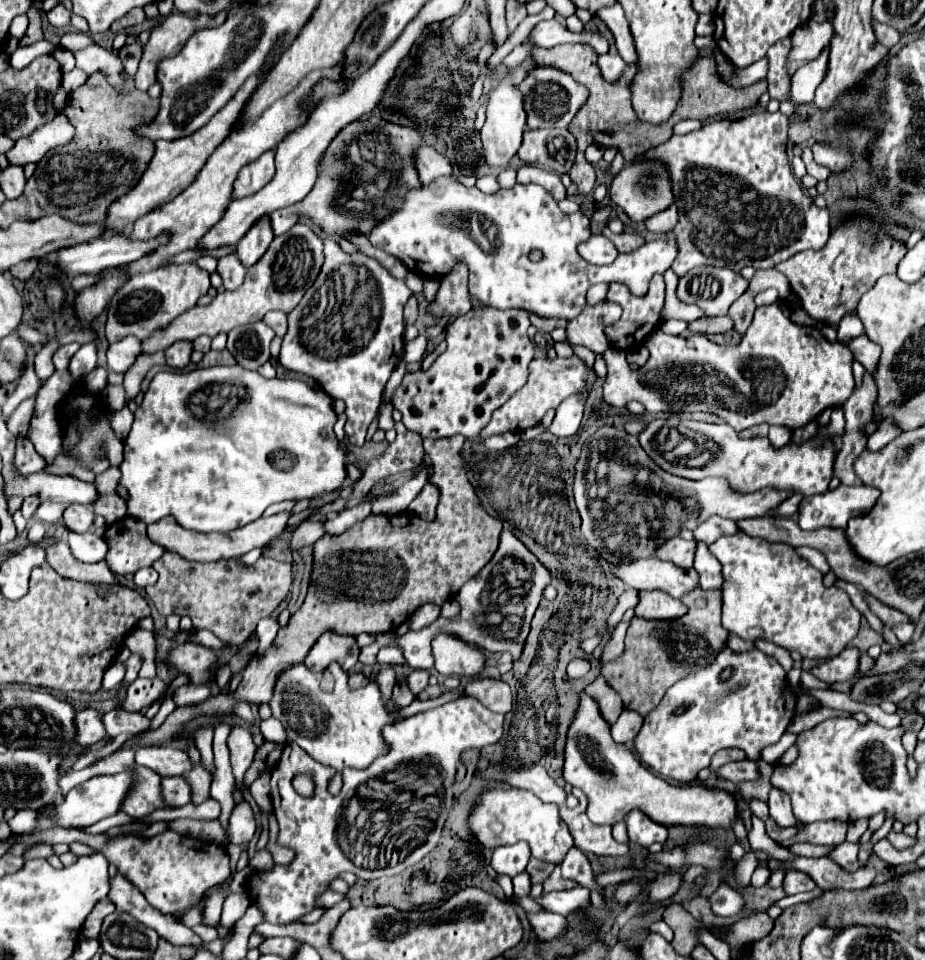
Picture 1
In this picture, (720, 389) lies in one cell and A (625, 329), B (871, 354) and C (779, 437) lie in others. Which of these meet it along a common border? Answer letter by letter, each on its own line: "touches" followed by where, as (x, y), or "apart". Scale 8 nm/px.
A: touches (650, 334)
B: touches (850, 351)
C: touches (783, 426)

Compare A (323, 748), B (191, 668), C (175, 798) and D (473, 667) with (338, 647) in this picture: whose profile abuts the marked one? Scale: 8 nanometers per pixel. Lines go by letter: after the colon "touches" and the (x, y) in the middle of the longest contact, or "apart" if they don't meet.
A: touches (326, 668)
B: apart
C: apart
D: apart

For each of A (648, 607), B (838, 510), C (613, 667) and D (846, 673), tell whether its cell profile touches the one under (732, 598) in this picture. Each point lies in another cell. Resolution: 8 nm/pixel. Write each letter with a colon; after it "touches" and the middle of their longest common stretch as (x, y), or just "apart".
A: apart
B: apart
C: touches (721, 613)
D: touches (835, 655)

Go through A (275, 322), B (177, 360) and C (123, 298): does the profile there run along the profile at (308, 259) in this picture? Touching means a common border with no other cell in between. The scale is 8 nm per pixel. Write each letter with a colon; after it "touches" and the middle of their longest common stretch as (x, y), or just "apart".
A: touches (274, 310)
B: touches (177, 341)
C: touches (169, 323)

